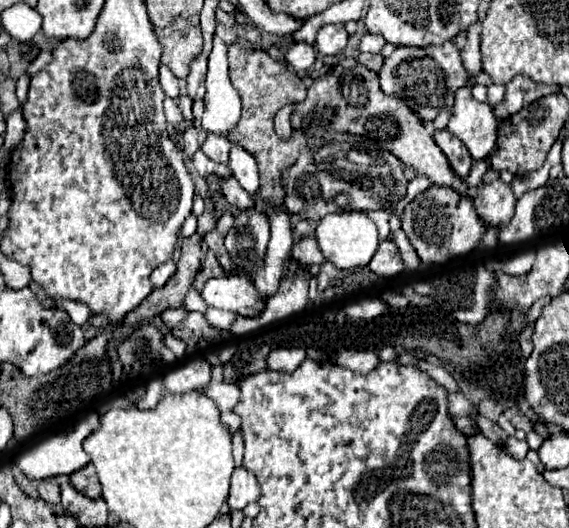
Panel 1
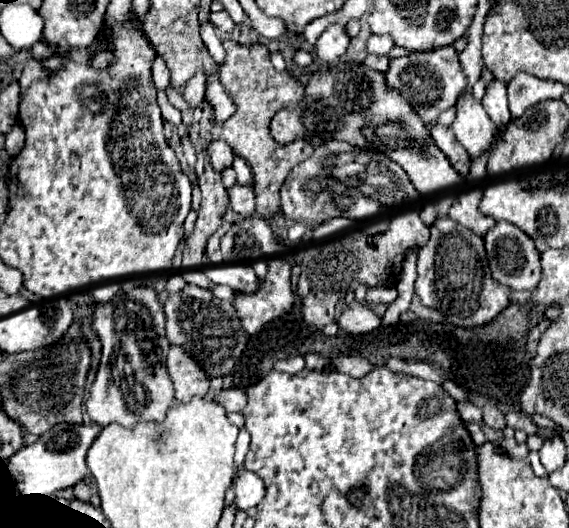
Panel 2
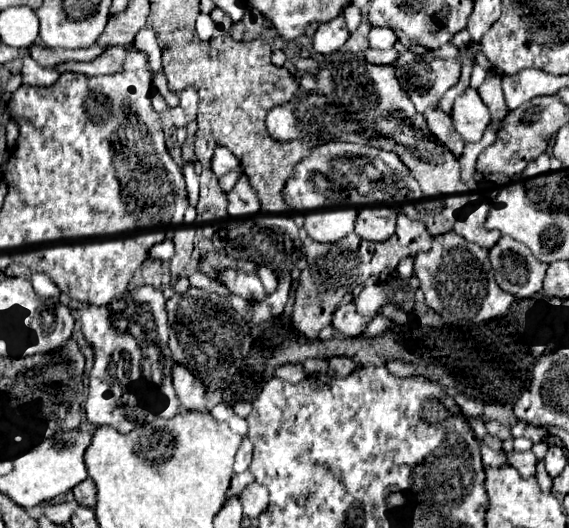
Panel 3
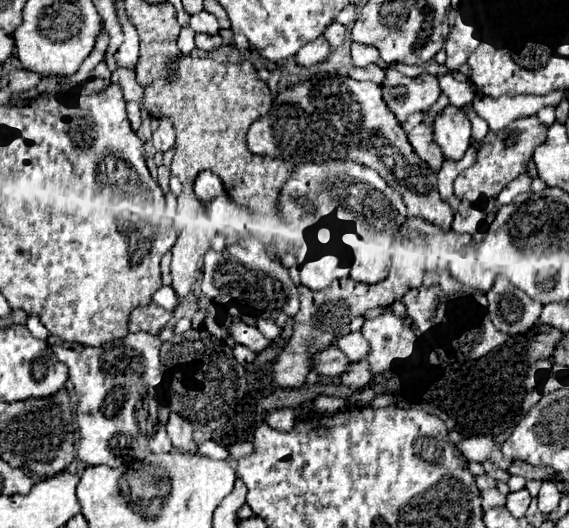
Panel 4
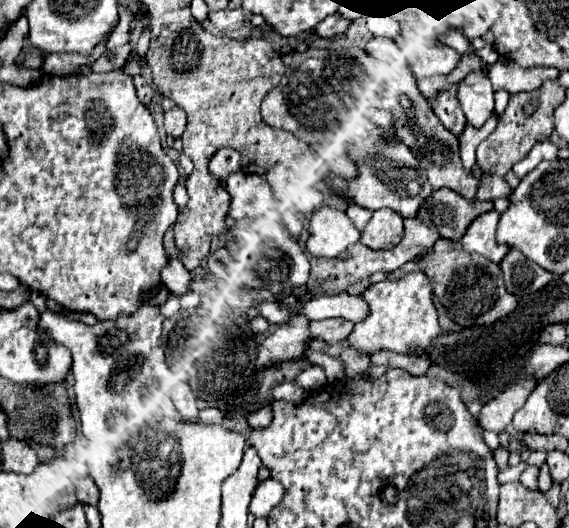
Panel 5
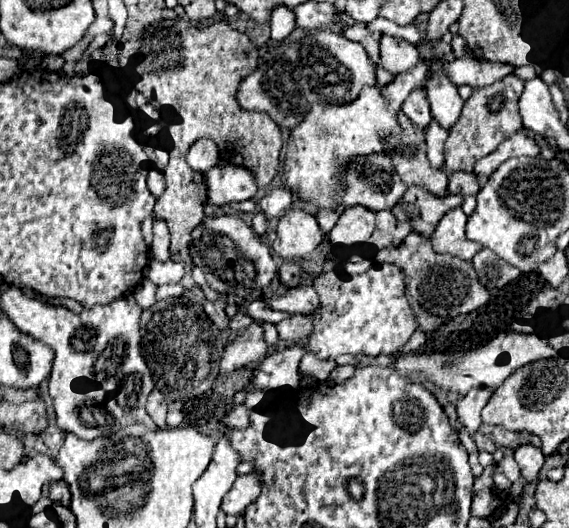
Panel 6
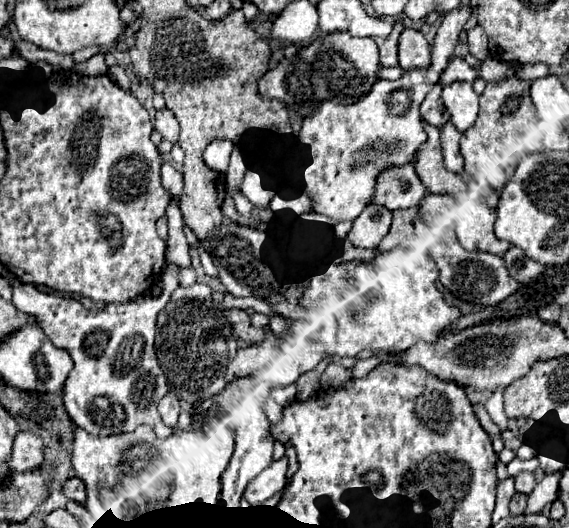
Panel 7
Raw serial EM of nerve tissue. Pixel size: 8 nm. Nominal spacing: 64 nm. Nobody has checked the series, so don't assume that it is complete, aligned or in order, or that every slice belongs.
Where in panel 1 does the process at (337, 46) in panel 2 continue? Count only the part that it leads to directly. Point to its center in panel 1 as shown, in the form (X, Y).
(331, 40)

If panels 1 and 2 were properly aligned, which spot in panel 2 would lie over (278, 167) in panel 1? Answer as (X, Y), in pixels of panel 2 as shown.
(277, 168)

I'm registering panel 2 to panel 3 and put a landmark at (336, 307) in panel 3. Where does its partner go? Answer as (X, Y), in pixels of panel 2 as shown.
(335, 308)

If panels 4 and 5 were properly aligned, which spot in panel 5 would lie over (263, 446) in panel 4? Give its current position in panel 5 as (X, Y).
(275, 411)

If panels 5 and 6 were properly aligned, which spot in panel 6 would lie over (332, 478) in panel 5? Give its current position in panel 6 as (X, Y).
(304, 475)

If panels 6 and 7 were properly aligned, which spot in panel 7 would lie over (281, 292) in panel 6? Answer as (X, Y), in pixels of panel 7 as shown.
(297, 290)

